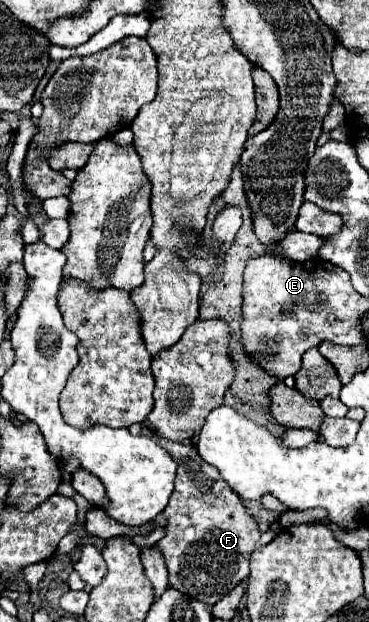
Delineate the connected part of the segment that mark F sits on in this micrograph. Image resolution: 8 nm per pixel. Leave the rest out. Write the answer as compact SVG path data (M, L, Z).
M146 426L144 434L164 446L170 456L178 460L174 492L170 494L170 502L164 508L168 520L166 536L156 542L156 548L160 548L170 572L170 586L212 606L248 576L250 554L256 548L272 542L280 530L260 532L250 512L244 508L240 496L222 480L218 468L206 464L198 456L196 448L162 440L162 436Z

